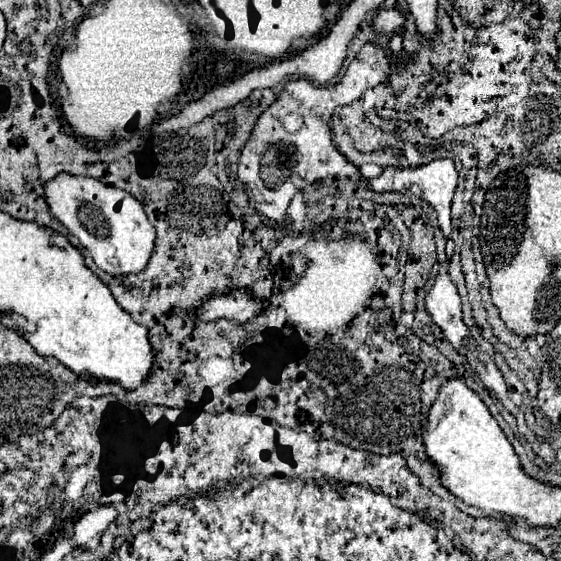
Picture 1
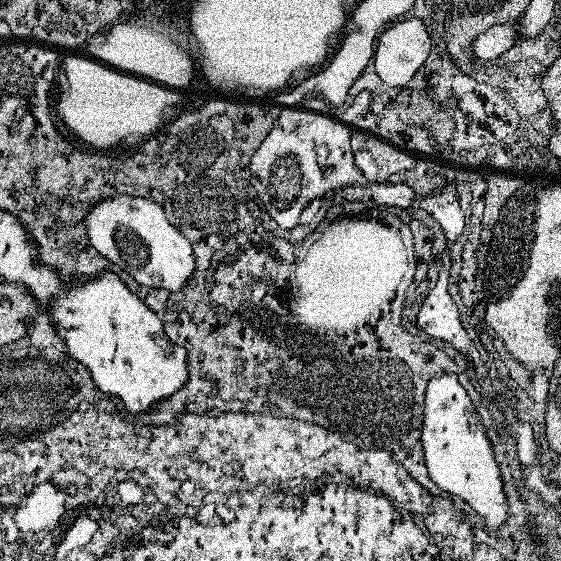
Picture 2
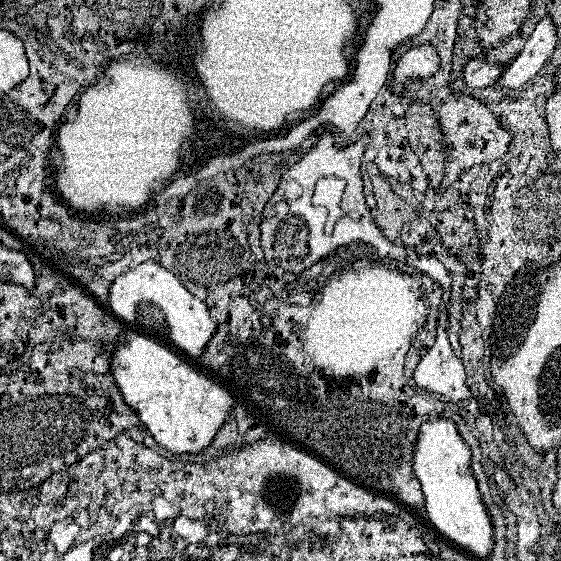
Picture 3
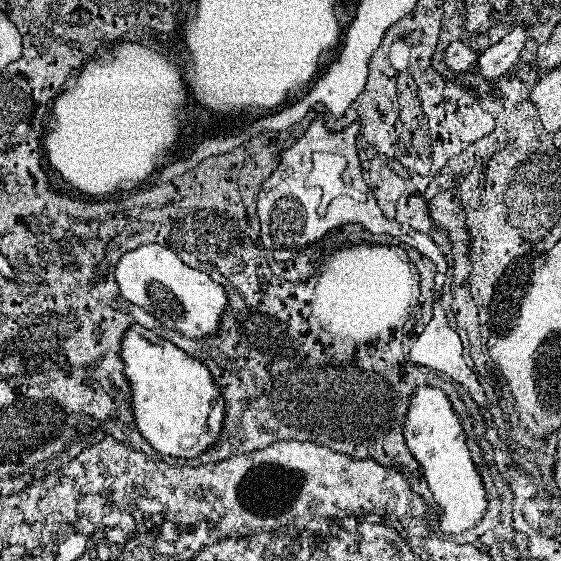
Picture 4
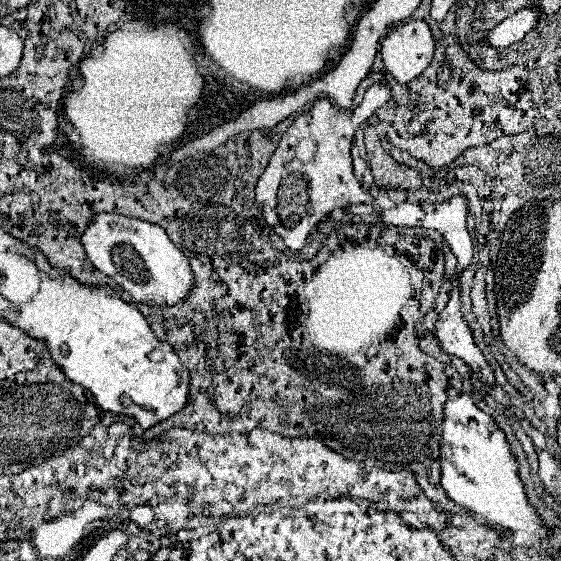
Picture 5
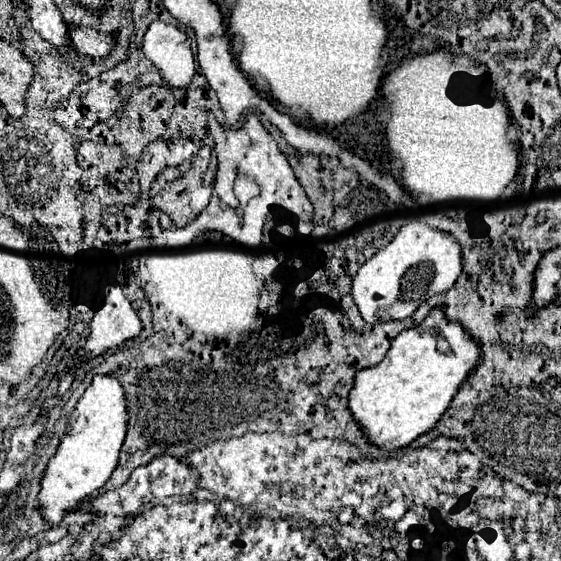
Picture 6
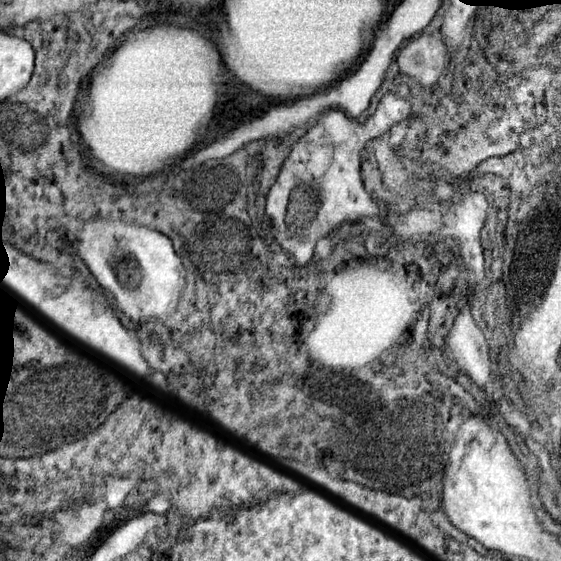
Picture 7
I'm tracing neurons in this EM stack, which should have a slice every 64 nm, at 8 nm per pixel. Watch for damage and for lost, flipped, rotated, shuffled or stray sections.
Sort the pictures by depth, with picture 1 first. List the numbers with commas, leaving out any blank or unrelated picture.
1, 7, 5, 2, 6, 3, 4

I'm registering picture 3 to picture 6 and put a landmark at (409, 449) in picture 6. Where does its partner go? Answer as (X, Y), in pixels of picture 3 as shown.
(155, 447)

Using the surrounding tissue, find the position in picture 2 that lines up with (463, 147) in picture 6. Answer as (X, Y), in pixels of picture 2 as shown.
(109, 83)

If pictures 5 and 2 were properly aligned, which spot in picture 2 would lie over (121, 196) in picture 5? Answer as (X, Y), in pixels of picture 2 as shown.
(116, 166)

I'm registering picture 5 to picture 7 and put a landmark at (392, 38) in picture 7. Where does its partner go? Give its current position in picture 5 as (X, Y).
(375, 28)

